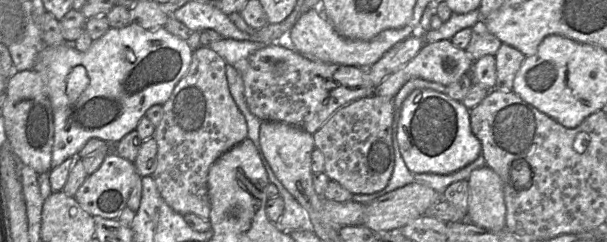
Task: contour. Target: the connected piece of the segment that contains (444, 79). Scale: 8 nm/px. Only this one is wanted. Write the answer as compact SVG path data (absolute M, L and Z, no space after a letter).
M440 40L425 43L420 51L403 67L385 78L381 84L375 87L375 93L382 97L394 98L401 87L410 79L422 78L437 82L444 86L456 82L462 75L469 72L474 60L466 49L456 47L451 40Z

